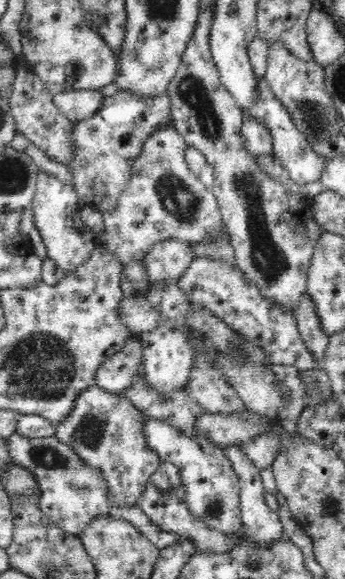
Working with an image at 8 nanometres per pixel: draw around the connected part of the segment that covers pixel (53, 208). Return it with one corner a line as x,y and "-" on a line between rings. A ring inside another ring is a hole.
39,171
35,195
30,206
33,211
33,222
44,241
47,258
54,260
54,263
64,270
65,275
76,270
78,266
86,265
98,246
92,232
79,219
78,200
78,193
72,184
58,180
53,174

